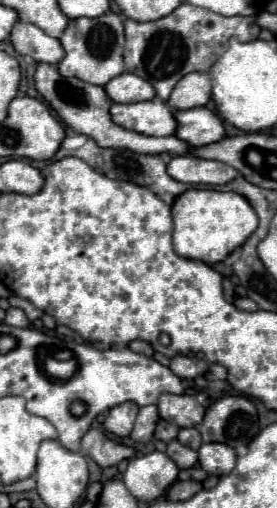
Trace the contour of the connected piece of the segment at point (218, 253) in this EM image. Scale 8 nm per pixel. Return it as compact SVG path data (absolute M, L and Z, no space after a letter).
M188 189L182 195L178 195L172 205L172 221L174 251L180 257L204 261L208 265L224 261L258 227L258 217L242 195L222 193L214 189Z

